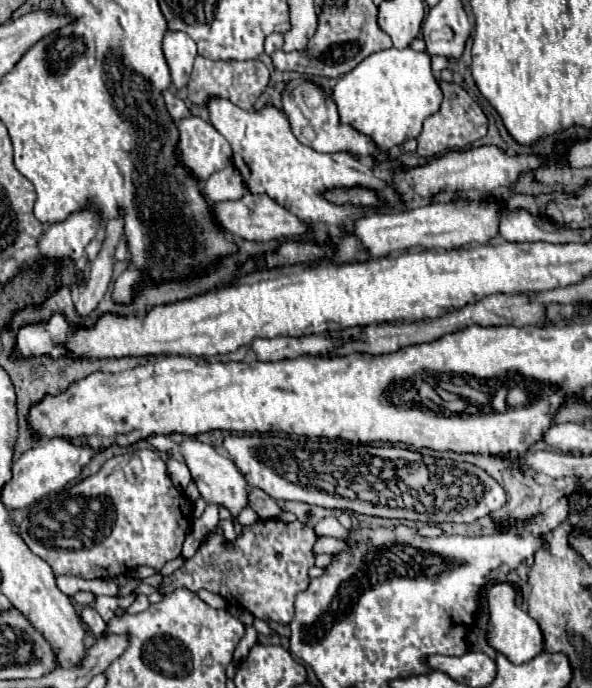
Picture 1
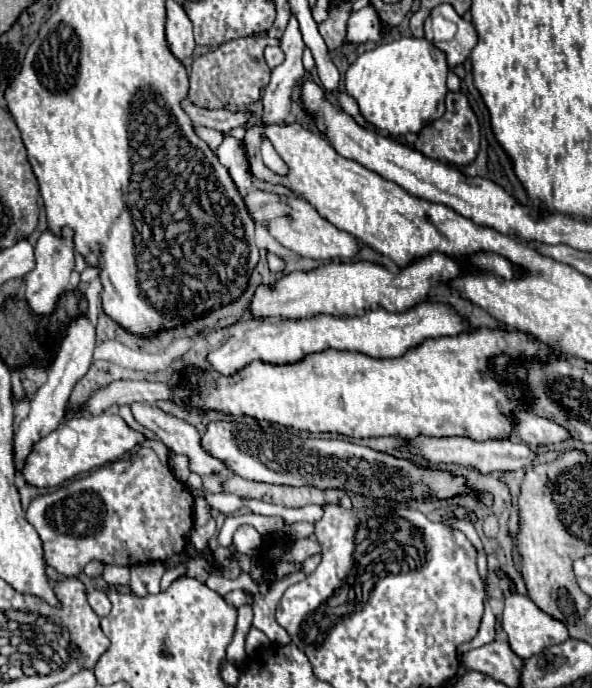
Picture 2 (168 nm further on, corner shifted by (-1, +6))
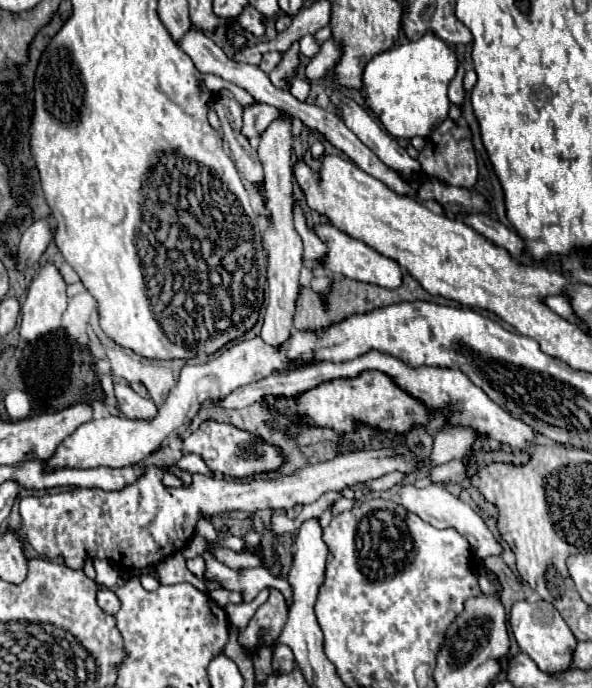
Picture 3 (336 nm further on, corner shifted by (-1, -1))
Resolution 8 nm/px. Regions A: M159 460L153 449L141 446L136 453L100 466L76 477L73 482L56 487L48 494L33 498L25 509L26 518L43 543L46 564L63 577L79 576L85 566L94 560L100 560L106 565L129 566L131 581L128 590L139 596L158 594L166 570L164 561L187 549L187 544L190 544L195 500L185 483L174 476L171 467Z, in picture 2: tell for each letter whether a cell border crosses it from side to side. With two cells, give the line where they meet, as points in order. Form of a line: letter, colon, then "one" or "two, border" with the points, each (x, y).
A: two, border (163, 563), (158, 560), (152, 560), (134, 563), (130, 567)

